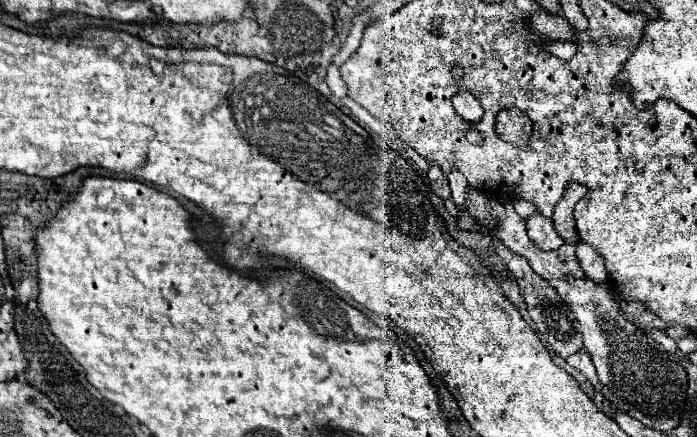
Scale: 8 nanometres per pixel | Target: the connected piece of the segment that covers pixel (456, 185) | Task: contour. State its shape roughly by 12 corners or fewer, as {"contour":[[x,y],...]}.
{"contour":[[456,167],[448,173],[452,199],[462,213],[468,181]]}

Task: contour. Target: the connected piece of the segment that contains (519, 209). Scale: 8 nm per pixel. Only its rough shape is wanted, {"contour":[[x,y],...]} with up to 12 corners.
{"contour":[[514,199],[516,213],[528,219],[536,207],[526,199]]}

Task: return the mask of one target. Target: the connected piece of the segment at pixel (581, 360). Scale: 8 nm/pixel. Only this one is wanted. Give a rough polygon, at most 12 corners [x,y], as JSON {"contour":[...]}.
{"contour":[[586,349],[566,359],[568,365],[582,371],[596,389],[602,387]]}

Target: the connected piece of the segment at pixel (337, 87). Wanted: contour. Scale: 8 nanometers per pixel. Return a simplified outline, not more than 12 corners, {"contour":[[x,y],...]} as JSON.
{"contour":[[338,65],[328,67],[328,87],[336,97],[348,95]]}

